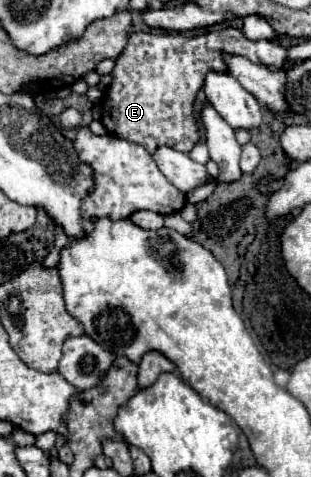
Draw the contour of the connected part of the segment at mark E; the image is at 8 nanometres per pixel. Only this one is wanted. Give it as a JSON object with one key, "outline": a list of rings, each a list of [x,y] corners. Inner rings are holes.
{"outline":[[[225,27],[213,33],[205,33],[199,37],[187,37],[187,35],[153,35],[147,31],[139,31],[133,33],[127,41],[127,47],[123,49],[123,53],[117,57],[115,69],[113,69],[113,83],[107,87],[107,93],[103,93],[103,105],[101,105],[101,123],[105,125],[105,129],[119,137],[119,139],[127,139],[131,143],[139,143],[147,149],[147,145],[151,147],[159,147],[159,145],[169,145],[181,153],[189,153],[191,147],[199,141],[199,133],[197,133],[197,125],[195,125],[195,117],[193,117],[193,101],[197,91],[203,87],[205,75],[207,71],[227,71],[221,51],[233,53],[233,55],[243,55],[247,59],[251,59],[253,63],[261,63],[265,67],[271,69],[281,69],[285,65],[287,59],[287,47],[279,41],[249,41],[245,39],[245,35],[235,29],[235,27]]]}

